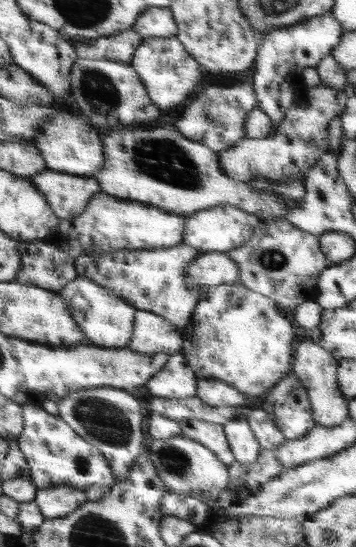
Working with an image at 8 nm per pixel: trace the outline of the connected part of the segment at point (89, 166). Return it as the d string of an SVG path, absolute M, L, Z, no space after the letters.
M58 114L41 127L37 136L32 140L41 153L48 170L90 176L102 167L105 160L99 127L96 127L83 116L73 117Z

